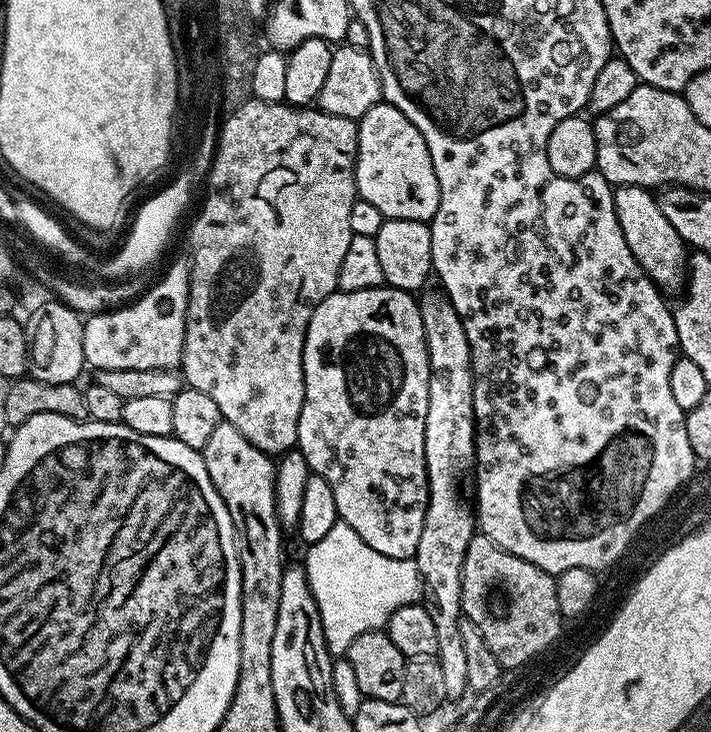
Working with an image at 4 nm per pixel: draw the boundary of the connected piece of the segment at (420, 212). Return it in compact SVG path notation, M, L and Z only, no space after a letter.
M377 102L358 121L356 194L359 199L378 206L389 220L406 218L430 222L438 210L440 187L430 150L414 122L393 104Z

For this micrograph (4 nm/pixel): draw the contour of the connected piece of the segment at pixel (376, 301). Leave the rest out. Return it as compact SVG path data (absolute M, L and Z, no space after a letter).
M381 286L370 290L354 290L341 292L339 290L328 296L314 310L306 330L304 343L304 381L306 382L306 398L302 406L302 414L298 418L298 438L296 448L304 455L309 469L315 475L326 478L330 490L334 490L334 506L338 506L338 517L343 523L349 524L366 542L366 546L374 546L378 554L386 554L399 560L413 559L418 550L418 538L422 538L422 526L428 509L428 475L426 474L426 406L432 367L428 364L426 338L422 326L422 314L417 297L400 288Z

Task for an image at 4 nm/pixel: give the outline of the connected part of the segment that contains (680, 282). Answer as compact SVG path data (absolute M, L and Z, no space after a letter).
M619 186L613 191L612 197L614 210L618 214L618 226L622 226L622 238L626 238L630 254L638 258L642 270L656 283L657 288L665 293L679 293L688 279L690 249L678 230L670 226L666 214L662 214L659 199L649 189L638 186Z

